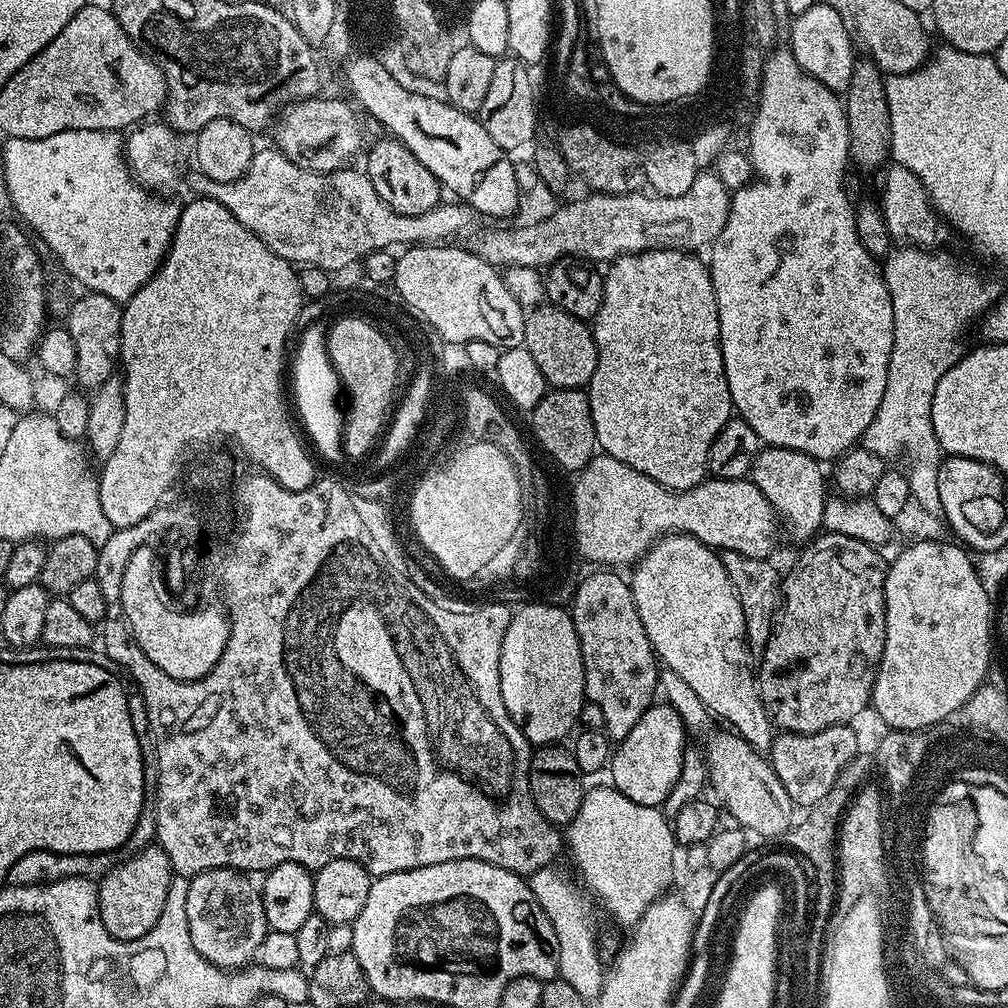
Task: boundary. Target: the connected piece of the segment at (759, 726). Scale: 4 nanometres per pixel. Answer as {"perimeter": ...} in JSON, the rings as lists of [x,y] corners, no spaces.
{"perimeter":[[[669,534],[660,537],[652,549],[640,557],[631,572],[634,606],[638,610],[638,618],[642,618],[646,638],[650,638],[657,661],[674,670],[674,674],[679,674],[694,689],[694,694],[698,694],[709,713],[713,717],[721,716],[728,723],[725,725],[754,746],[756,752],[771,753],[774,725],[760,700],[753,669],[752,672],[748,669],[748,652],[743,648],[746,625],[742,602],[726,574],[726,566],[717,549],[708,548],[698,538],[687,534]]]}

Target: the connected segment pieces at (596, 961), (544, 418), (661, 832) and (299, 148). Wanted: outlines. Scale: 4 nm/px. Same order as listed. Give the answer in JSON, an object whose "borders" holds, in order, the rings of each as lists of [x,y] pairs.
{"borders":[[[[549,866],[533,872],[527,877],[527,882],[538,906],[542,906],[546,918],[550,918],[550,926],[554,926],[554,934],[558,934],[558,946],[560,947],[559,979],[570,982],[570,986],[574,986],[574,990],[578,990],[578,994],[582,994],[584,1000],[592,1002],[599,997],[600,989],[603,988],[606,979],[605,965],[604,968],[600,965],[600,956],[596,953],[596,932],[592,929],[591,918],[588,917],[587,902],[580,897],[579,890],[562,873],[555,872],[554,869],[555,867]]],[[[557,388],[544,393],[542,402],[532,409],[532,432],[536,440],[548,451],[548,456],[560,468],[578,474],[597,455],[594,418],[590,414],[587,395],[578,388]]],[[[589,787],[576,815],[575,828],[576,864],[581,878],[596,891],[618,923],[635,925],[652,901],[665,895],[664,887],[673,879],[678,841],[669,817],[660,808],[630,802],[617,788]]],[[[320,99],[297,100],[283,109],[274,124],[274,129],[276,128],[274,144],[283,156],[290,158],[290,162],[306,170],[337,172],[351,161],[348,159],[360,148],[361,117],[347,99],[346,101]]]]}

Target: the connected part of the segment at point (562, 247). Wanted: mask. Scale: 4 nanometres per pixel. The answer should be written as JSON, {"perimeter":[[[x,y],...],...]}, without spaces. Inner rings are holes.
{"perimeter":[[[707,170],[696,176],[696,181],[684,194],[674,198],[647,197],[642,193],[622,193],[620,195],[589,194],[585,200],[576,200],[573,204],[564,204],[557,212],[549,214],[545,220],[532,224],[529,228],[484,228],[481,232],[472,230],[467,233],[466,247],[478,258],[491,264],[497,270],[510,266],[530,266],[547,269],[548,265],[565,258],[579,258],[589,262],[611,262],[619,256],[628,256],[631,252],[645,252],[651,248],[673,248],[683,252],[695,253],[696,248],[711,245],[718,238],[722,226],[726,226],[730,190],[723,184],[715,171]]]}

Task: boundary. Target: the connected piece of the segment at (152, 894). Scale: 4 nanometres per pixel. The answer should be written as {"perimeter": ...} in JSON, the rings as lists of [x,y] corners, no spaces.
{"perimeter":[[[141,848],[129,860],[117,863],[98,880],[96,893],[100,899],[100,921],[108,933],[120,941],[137,940],[158,922],[162,906],[166,906],[166,894],[174,875],[163,848]]]}

